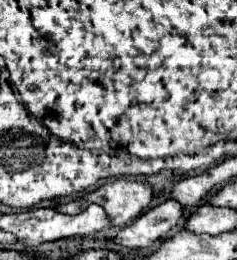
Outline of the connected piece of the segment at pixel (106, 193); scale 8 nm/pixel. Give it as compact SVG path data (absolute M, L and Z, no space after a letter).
M126 178L108 180L100 188L84 196L84 204L96 202L104 206L114 226L130 224L134 218L138 218L138 214L144 212L144 208L148 208L150 200L152 200L150 182L136 182Z

